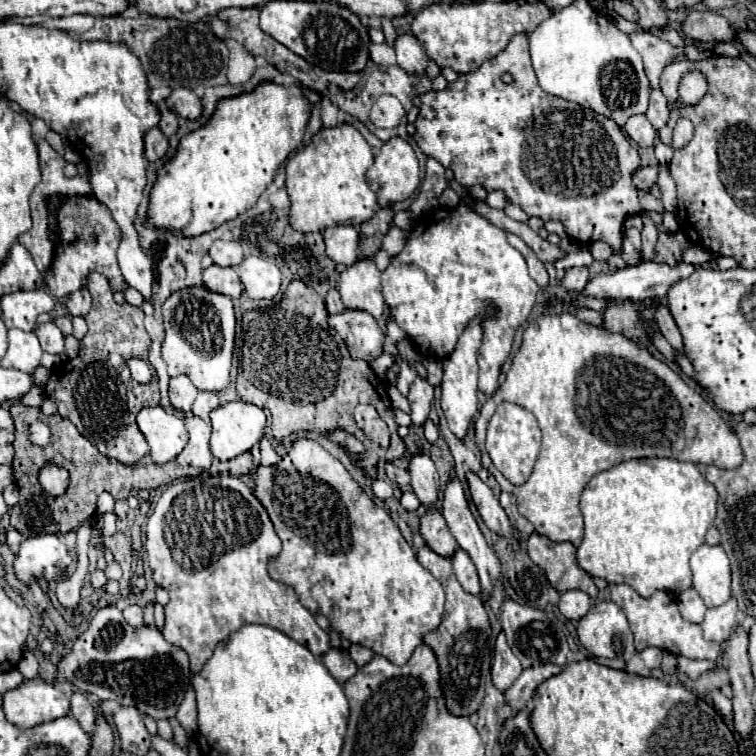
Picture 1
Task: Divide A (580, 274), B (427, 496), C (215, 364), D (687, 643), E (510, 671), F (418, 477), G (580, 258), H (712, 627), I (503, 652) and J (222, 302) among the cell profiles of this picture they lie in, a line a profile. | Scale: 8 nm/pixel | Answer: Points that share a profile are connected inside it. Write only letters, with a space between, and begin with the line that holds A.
A
B F
C J
D
E I
G
H

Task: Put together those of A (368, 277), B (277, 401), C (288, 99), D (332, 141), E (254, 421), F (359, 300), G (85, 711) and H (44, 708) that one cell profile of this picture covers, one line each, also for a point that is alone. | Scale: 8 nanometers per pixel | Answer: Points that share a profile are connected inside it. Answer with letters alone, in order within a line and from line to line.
A F
B
C
D
E
G
H

